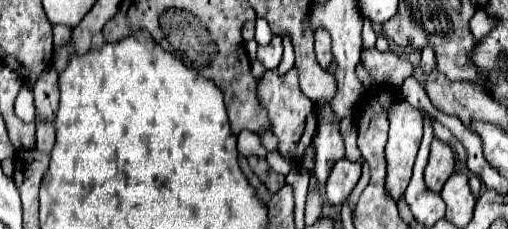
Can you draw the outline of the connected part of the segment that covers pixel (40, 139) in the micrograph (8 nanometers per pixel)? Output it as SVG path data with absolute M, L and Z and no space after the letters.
M37 121L37 149L41 149L43 153L51 153L53 145L55 145L55 127L51 121Z

